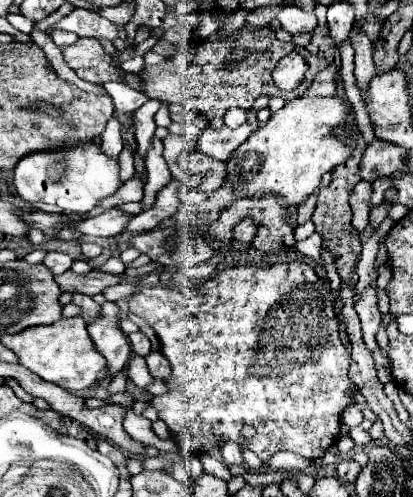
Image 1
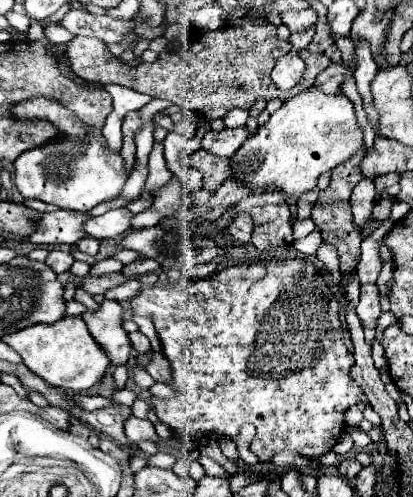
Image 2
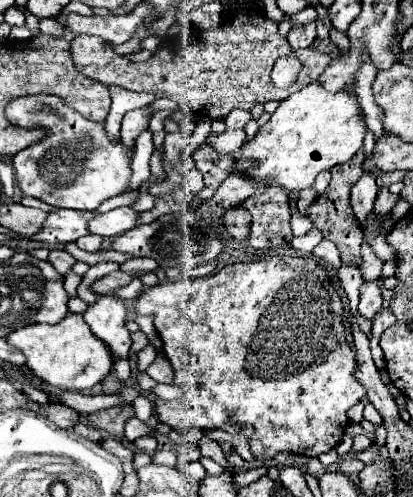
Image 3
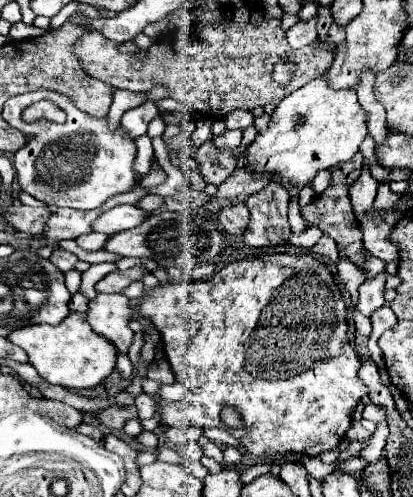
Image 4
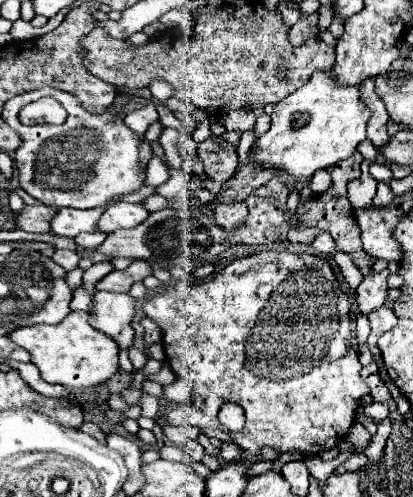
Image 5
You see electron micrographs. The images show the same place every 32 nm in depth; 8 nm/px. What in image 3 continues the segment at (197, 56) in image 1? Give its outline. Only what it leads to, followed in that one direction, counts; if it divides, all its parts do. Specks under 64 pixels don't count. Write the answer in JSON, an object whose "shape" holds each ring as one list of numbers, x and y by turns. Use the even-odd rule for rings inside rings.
{"shape":[[234,10,210,30,198,30,196,26,184,28,180,34,168,38,146,62,134,62,114,52,114,44,104,42,100,36,76,36,72,42,72,56,76,68,108,86,120,86,134,92,156,92,170,100,176,100,182,108,200,112,212,120,224,118,234,108,252,110,256,104,270,100,284,100,292,92,320,78,324,68,332,62,328,54,312,48,296,50,296,58,302,62,296,82,280,90,274,86,270,72,280,56,292,54,292,48,284,36,278,34,278,24,266,18,260,10]]}

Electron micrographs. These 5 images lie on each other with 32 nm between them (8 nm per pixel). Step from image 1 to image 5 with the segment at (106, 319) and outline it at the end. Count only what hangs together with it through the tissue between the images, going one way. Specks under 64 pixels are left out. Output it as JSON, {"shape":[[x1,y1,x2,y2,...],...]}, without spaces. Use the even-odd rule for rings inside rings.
{"shape":[[98,290,94,294,94,302,92,326,112,336,120,348,128,348,134,338,132,320,136,314,136,300,130,294]]}

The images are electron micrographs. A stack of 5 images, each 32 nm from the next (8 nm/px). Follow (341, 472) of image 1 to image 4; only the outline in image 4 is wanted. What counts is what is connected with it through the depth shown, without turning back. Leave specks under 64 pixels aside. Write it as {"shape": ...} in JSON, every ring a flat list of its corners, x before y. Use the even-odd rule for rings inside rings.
{"shape":[[352,456,352,458,344,460,344,462,338,466,338,470,340,470,340,472,348,472,348,474,360,474,360,472,364,470,366,464,368,464,368,462,366,462,364,458,360,458,360,456]]}

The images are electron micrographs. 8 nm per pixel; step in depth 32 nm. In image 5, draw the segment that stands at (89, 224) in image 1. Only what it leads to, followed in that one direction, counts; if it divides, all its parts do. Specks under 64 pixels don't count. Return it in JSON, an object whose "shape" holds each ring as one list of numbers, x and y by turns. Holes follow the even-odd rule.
{"shape":[[114,202,106,206,106,212,100,218,98,228,102,232,114,232,118,228,134,228,140,224,150,212,144,208,142,202,130,204,130,202]]}

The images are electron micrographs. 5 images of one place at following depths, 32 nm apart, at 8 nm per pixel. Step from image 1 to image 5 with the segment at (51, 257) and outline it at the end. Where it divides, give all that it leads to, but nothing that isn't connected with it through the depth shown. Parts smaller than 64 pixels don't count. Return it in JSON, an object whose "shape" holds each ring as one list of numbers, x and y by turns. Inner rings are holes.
{"shape":[[56,250,52,260,56,264,60,264,64,270,74,270,78,266,78,262,80,262,80,256,74,250]]}

